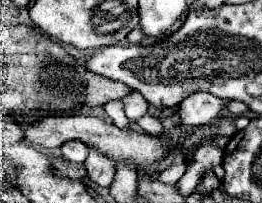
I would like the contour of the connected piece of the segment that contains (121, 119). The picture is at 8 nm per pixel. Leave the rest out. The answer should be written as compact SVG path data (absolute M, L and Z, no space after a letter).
M115 100L112 102L108 102L104 105L104 109L108 116L112 119L113 123L120 129L128 130L129 120L125 116L123 110L123 103L121 100Z

